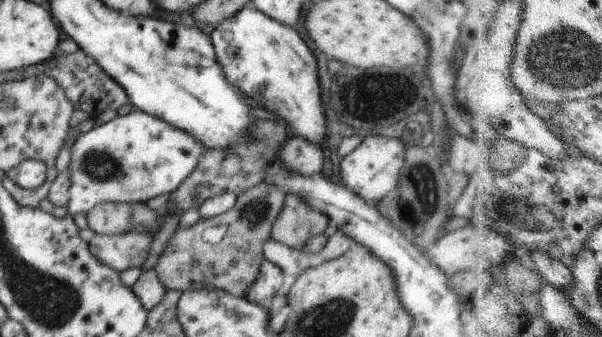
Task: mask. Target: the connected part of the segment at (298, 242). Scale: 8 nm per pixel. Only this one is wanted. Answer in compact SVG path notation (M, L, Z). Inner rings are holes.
M288 192L271 229L271 238L289 248L302 250L307 239L324 233L329 217L300 196Z

